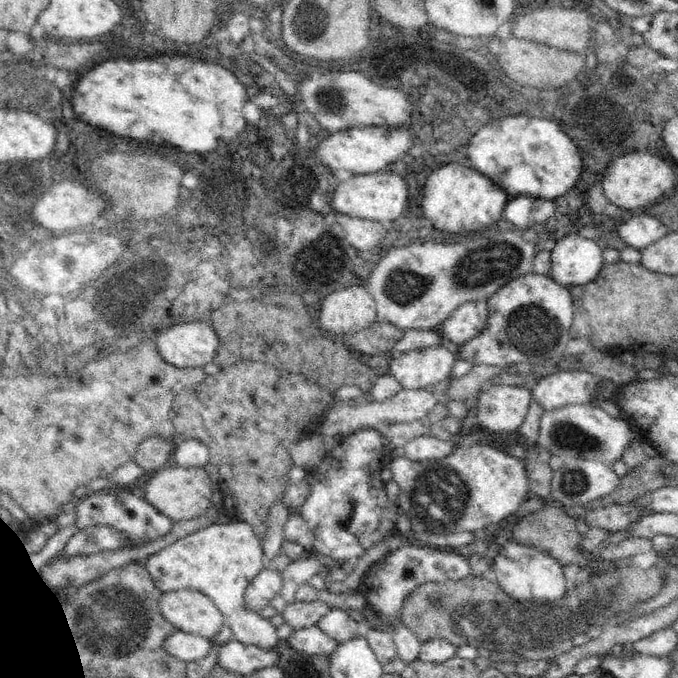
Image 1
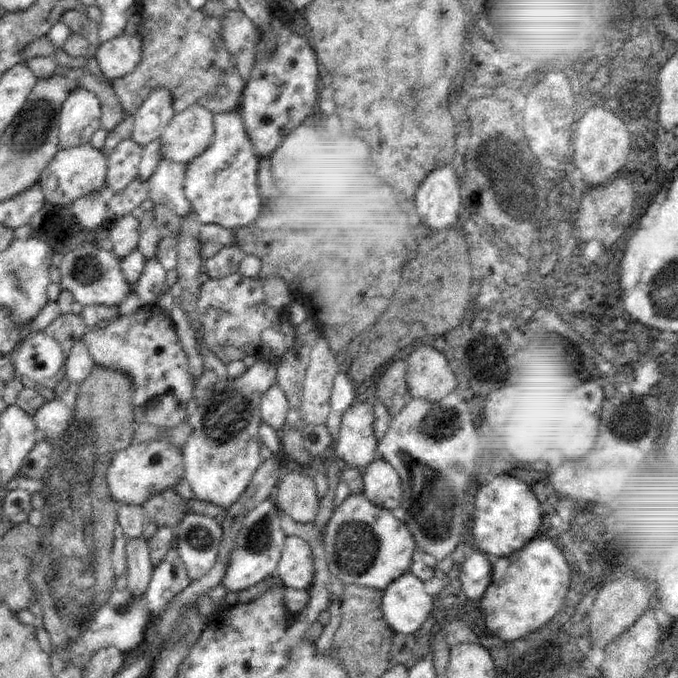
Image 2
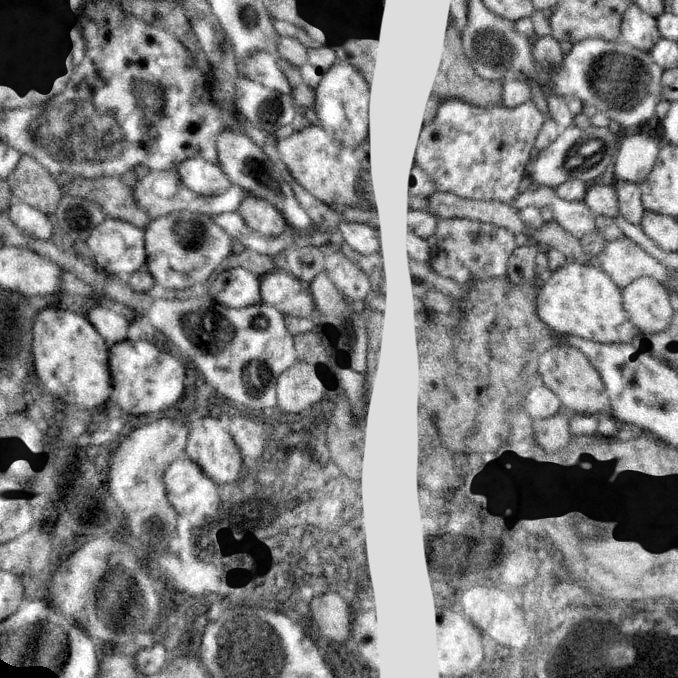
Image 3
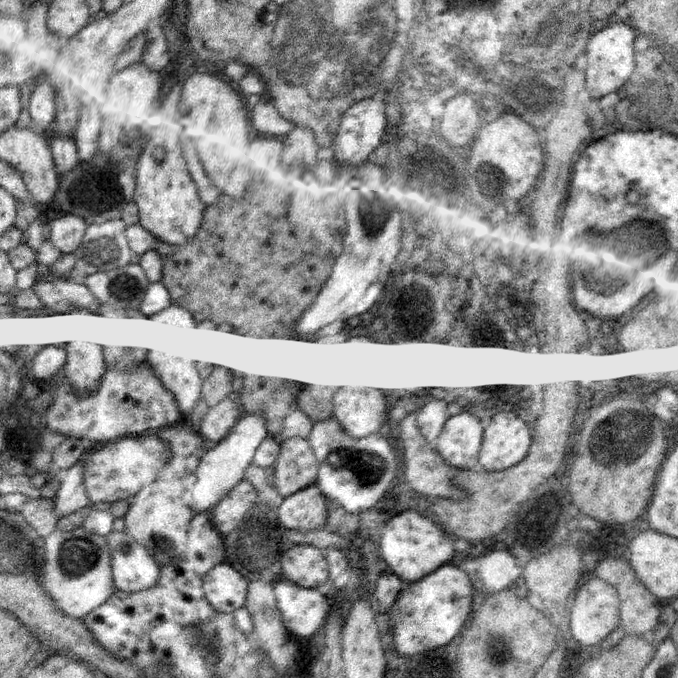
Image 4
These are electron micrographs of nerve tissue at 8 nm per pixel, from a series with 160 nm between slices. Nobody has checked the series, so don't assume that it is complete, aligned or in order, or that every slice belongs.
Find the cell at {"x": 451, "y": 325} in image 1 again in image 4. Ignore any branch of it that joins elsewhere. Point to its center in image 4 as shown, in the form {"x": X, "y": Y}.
{"x": 306, "y": 511}

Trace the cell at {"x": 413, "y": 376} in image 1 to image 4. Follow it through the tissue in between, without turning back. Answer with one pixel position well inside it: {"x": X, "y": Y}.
{"x": 297, "y": 468}

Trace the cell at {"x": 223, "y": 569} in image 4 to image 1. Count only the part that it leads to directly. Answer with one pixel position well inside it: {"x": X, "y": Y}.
{"x": 566, "y": 387}

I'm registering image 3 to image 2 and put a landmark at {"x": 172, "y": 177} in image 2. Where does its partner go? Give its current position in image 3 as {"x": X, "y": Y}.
{"x": 620, "y": 264}

